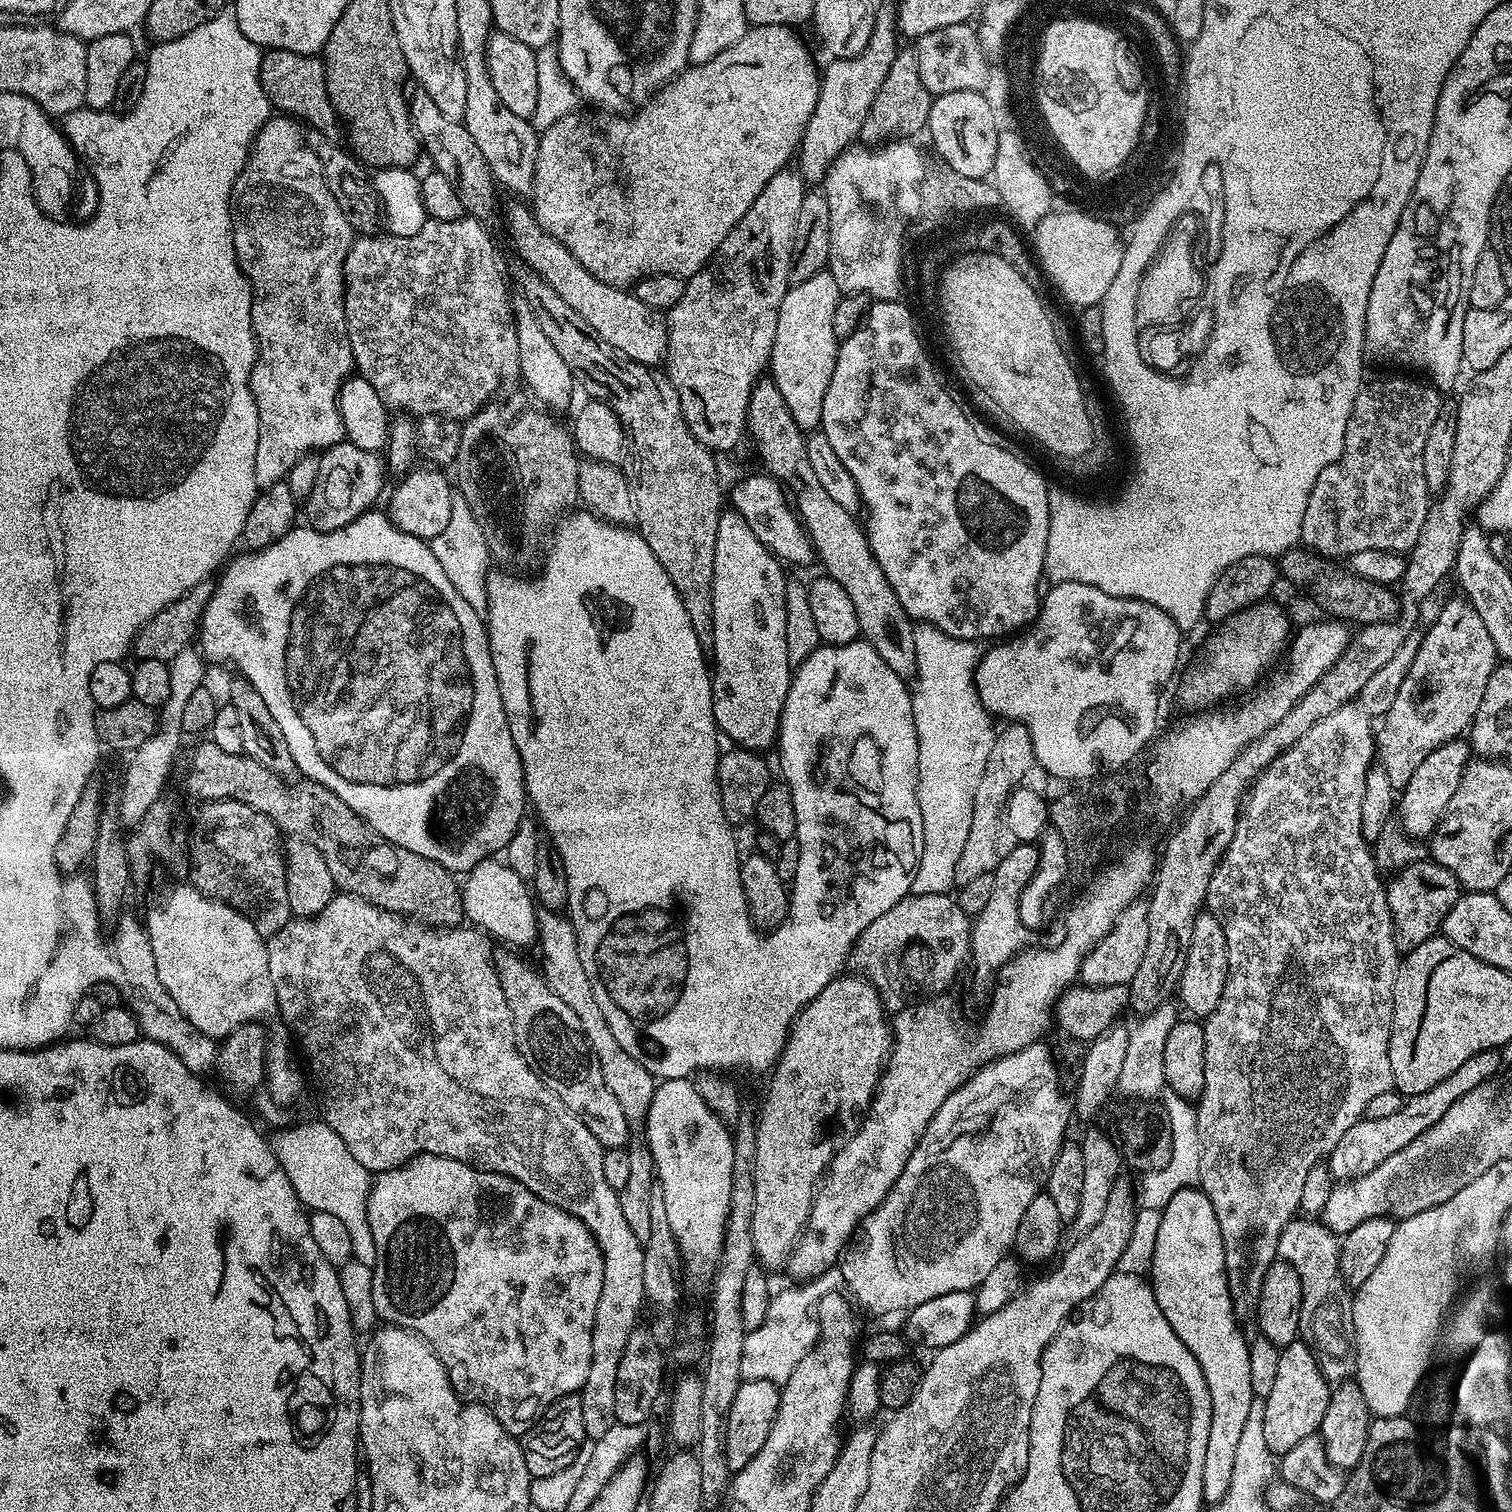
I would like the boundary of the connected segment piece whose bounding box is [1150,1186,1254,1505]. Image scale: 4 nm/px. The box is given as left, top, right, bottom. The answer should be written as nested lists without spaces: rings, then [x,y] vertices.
[[[1199,1187],[1178,1190],[1163,1208],[1154,1242],[1150,1283],[1162,1314],[1166,1314],[1166,1322],[1182,1338],[1186,1350],[1194,1354],[1206,1378],[1212,1417],[1210,1438],[1206,1438],[1206,1462],[1202,1466],[1202,1494],[1205,1505],[1216,1504],[1230,1486],[1230,1474],[1236,1469],[1234,1453],[1254,1397],[1250,1386],[1249,1341],[1240,1333],[1241,1325],[1232,1309],[1218,1218],[1214,1206],[1210,1206],[1210,1198]]]

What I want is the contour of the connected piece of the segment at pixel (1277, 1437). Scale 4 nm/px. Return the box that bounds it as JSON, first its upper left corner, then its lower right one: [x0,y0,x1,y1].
[1262,1338,1330,1457]

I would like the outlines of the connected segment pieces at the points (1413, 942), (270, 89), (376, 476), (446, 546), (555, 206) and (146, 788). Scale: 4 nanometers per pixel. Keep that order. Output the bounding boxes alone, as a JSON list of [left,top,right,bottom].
[[1386,862,1462,954],[260,48,338,134],[306,442,386,532],[430,495,490,613],[530,24,821,289],[120,647,206,830]]

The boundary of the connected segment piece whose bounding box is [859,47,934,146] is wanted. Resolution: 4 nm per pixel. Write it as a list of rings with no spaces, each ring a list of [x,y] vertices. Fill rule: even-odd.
[[[901,47],[897,51],[894,62],[890,66],[890,74],[882,81],[878,94],[874,98],[874,106],[870,106],[870,114],[862,126],[859,139],[865,145],[876,146],[881,142],[891,142],[897,138],[916,138],[928,127],[930,106],[934,97],[922,86],[922,78],[918,74],[918,58],[911,47]]]

